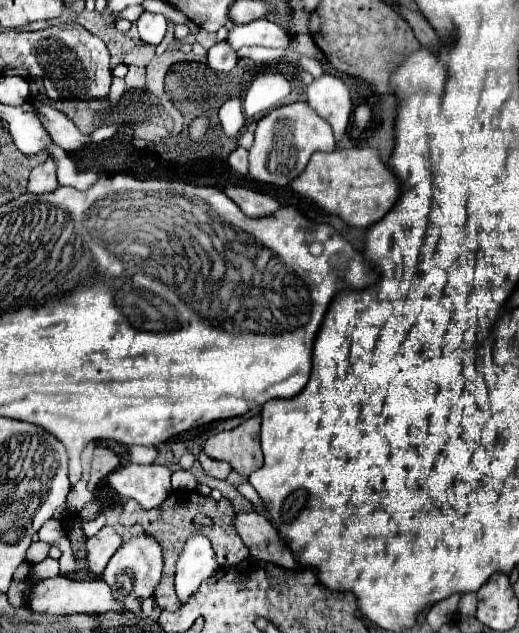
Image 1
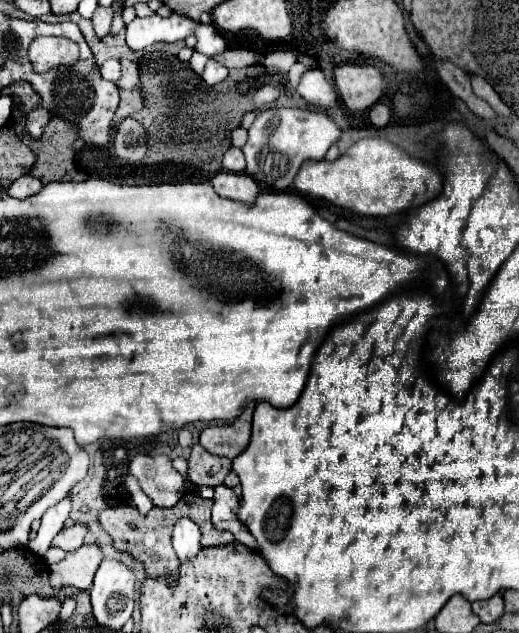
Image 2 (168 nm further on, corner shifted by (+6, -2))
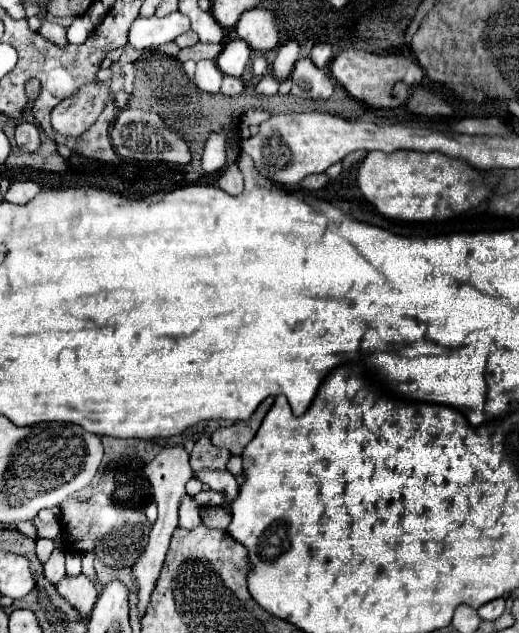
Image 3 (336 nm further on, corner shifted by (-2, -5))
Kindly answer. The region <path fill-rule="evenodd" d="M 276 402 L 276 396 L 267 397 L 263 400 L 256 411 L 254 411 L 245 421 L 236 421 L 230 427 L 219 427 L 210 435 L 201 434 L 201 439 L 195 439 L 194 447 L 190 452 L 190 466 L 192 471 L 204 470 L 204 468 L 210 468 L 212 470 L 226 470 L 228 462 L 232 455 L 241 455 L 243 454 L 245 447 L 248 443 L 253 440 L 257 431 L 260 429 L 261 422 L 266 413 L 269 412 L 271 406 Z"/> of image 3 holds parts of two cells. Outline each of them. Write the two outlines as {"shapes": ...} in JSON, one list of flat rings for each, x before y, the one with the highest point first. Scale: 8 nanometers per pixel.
{"shapes":[[[276,396,267,397,263,400,256,411,254,411,245,421,236,421,230,427,219,427,210,434,210,441,217,448,224,448,232,455,243,454,245,447,253,440,257,431,260,429,261,422,271,406,276,402]],[[201,434,201,439,195,439,194,447,190,452,190,466,192,471,204,470,210,468,212,470,226,470,231,456,230,451,224,448,217,448,210,441,209,435]]]}

